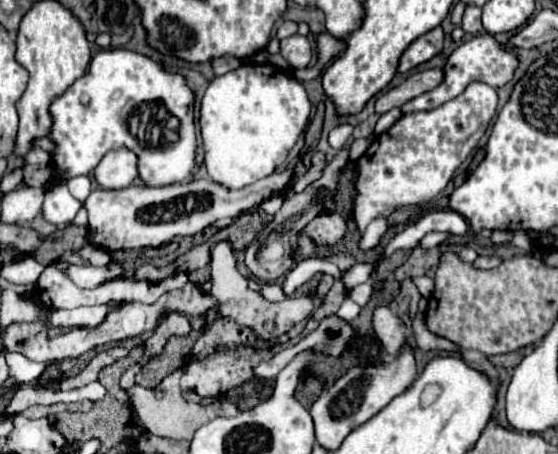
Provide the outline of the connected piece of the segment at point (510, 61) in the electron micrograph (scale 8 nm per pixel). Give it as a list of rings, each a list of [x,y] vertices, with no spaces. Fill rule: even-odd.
[[[491,34],[475,36],[451,52],[451,56],[447,58],[447,64],[443,68],[443,82],[437,88],[433,88],[431,92],[425,92],[425,94],[405,102],[401,106],[401,112],[409,114],[409,112],[419,112],[419,110],[433,110],[433,108],[457,98],[471,82],[485,82],[493,88],[501,88],[513,78],[517,66],[519,66],[517,56],[507,46],[499,44]]]

